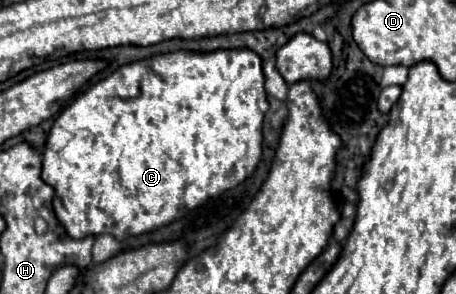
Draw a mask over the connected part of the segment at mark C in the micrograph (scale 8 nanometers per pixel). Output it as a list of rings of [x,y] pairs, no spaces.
[[[217,50],[211,54],[193,54],[193,52],[171,52],[163,56],[155,56],[149,60],[133,62],[115,70],[111,76],[99,80],[97,84],[89,86],[83,94],[79,94],[55,120],[45,150],[43,150],[43,174],[41,178],[55,190],[53,196],[53,210],[57,220],[63,224],[71,238],[87,238],[87,236],[101,236],[113,234],[119,242],[131,234],[145,234],[157,228],[163,228],[187,212],[195,210],[197,206],[205,204],[209,198],[221,196],[223,192],[239,186],[249,174],[249,166],[261,160],[261,144],[263,144],[263,118],[269,108],[267,94],[263,88],[265,76],[261,68],[261,58],[251,50]]]

